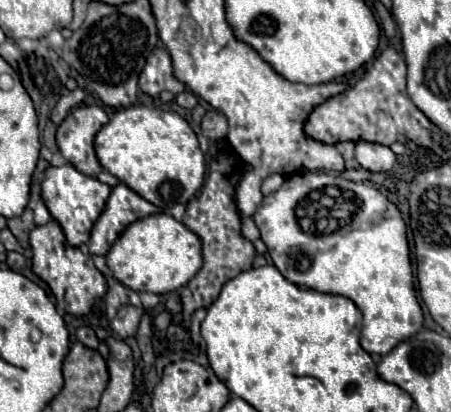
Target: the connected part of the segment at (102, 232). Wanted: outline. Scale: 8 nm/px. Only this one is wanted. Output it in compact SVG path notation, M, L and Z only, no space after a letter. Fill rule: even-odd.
M119 183L117 187L111 189L105 209L101 211L99 219L91 229L89 253L105 255L129 223L153 213L159 213L159 209L153 203L145 201L143 197L133 193L127 185Z

